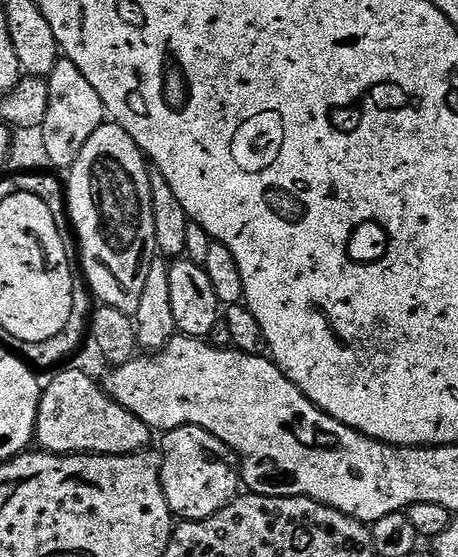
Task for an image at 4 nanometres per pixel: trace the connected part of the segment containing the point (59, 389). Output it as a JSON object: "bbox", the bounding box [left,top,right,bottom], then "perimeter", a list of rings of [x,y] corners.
{"bbox":[34,369,153,454],"perimeter":[[[60,369],[51,383],[42,387],[39,396],[39,411],[35,425],[34,441],[40,442],[42,449],[48,454],[137,454],[152,445],[153,431],[133,412],[129,412],[117,400],[107,394],[102,385],[99,386],[83,370]]]}

